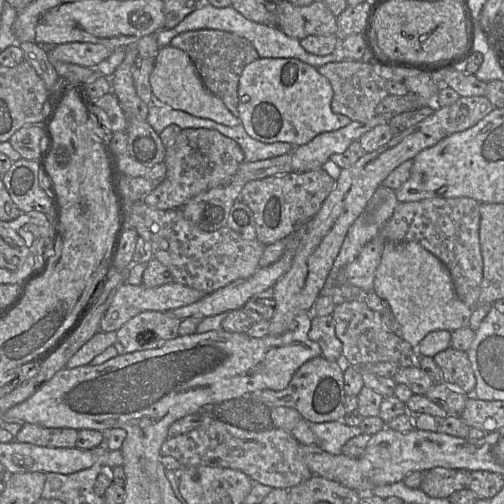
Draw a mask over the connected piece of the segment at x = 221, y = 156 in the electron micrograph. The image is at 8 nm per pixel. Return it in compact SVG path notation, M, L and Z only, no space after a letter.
M204 128L182 129L174 143L166 146L165 179L144 198L144 202L162 210L180 209L199 193L228 184L244 161L244 153L239 144L219 131Z

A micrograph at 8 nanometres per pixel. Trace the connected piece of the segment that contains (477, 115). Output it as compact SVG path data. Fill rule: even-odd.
M486 96L461 97L450 106L447 135L462 132L476 125L495 109Z

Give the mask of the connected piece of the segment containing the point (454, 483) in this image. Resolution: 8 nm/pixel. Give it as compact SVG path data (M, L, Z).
M435 467L424 471L421 490L433 498L446 498L458 490L468 488L471 472L465 469Z

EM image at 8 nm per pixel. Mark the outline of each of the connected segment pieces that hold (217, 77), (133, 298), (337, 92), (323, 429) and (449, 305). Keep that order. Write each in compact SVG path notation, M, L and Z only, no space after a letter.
M200 29L175 36L170 45L189 55L206 89L219 97L234 116L239 117L238 86L240 76L248 64L259 58L253 44L248 39L230 32Z
M176 281L158 287L146 287L144 285L133 285L130 283L121 284L115 296L101 320L102 331L118 331L126 322L137 314L144 311L168 311L174 308L190 305L204 297L205 293L191 288Z
M355 60L330 62L319 67L318 71L332 86L332 110L349 117L352 121L367 122L373 119L377 115L376 107L389 95L387 81L378 74L378 67L368 62Z
M343 420L311 423L317 445L326 452L338 455L342 453L343 446L353 437L362 434L359 426L349 426Z
M389 242L385 245L381 262L375 274L374 291L389 302L393 314L401 325L401 338L416 349L420 341L432 331L448 330L452 332L469 327L473 309L469 308L457 296L448 268L417 242Z

